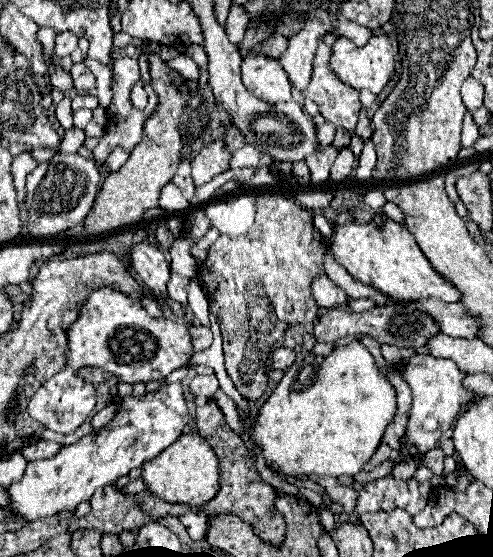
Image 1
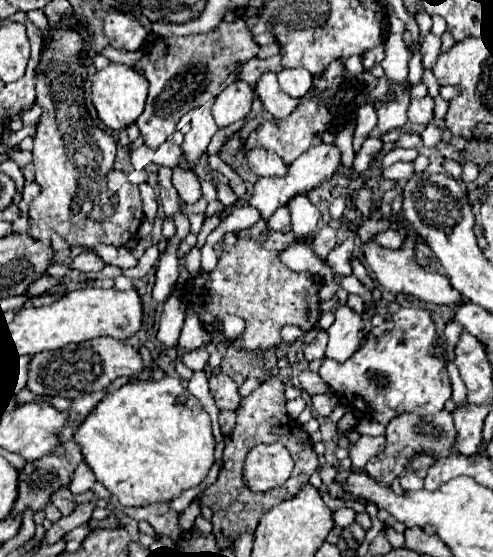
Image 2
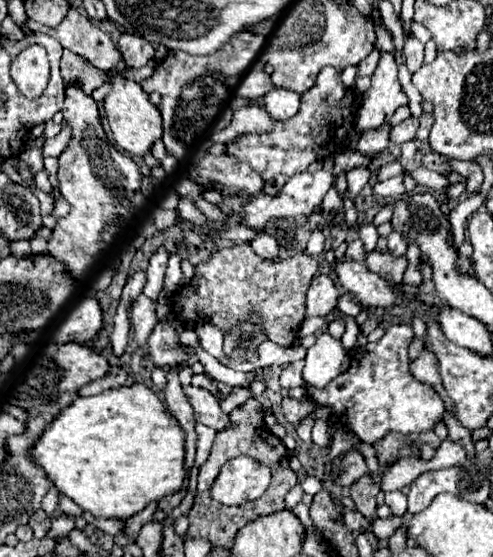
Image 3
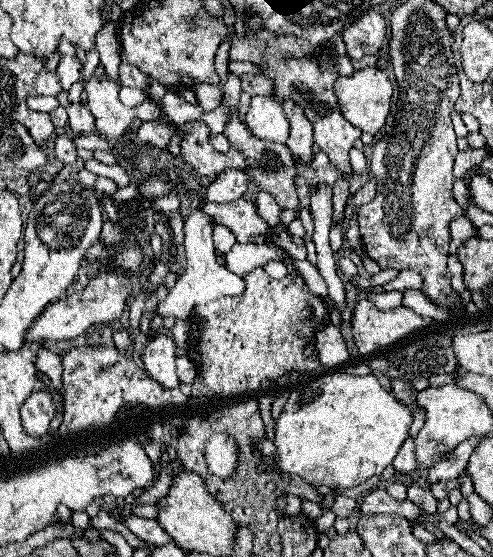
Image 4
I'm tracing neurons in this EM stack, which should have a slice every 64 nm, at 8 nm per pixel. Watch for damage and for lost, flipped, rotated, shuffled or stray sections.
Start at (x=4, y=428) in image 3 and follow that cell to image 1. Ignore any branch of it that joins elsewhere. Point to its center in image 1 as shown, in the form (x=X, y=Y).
(x=436, y=398)

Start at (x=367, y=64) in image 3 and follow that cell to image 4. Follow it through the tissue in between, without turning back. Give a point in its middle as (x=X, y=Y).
(x=129, y=77)

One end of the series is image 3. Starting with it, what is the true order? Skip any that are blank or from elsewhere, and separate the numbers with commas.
3, 2, 4, 1

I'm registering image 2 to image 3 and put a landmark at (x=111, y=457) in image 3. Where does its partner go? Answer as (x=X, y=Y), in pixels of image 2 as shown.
(x=137, y=443)

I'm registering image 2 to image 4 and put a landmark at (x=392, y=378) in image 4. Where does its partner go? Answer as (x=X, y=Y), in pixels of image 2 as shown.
(x=102, y=393)

